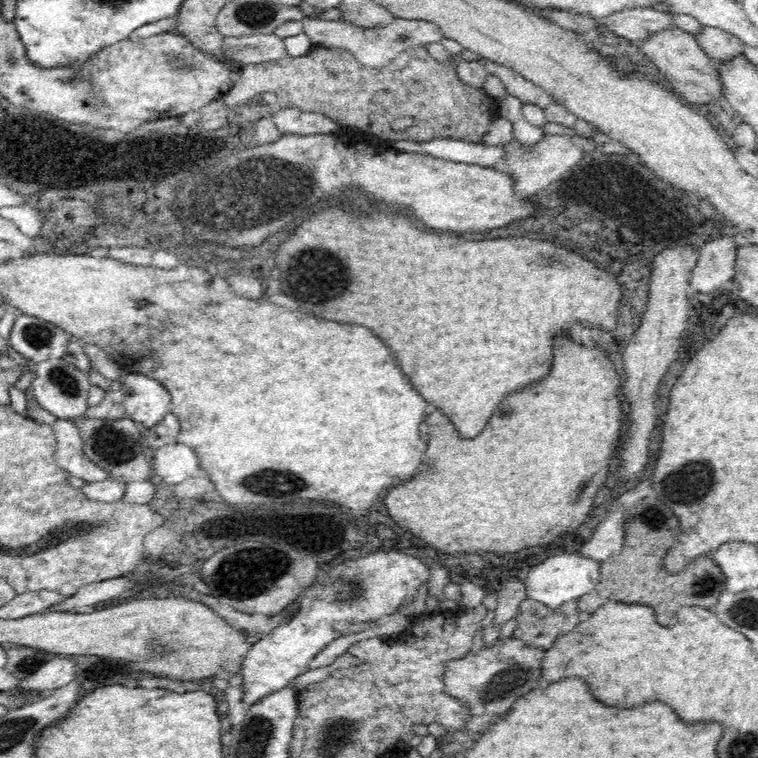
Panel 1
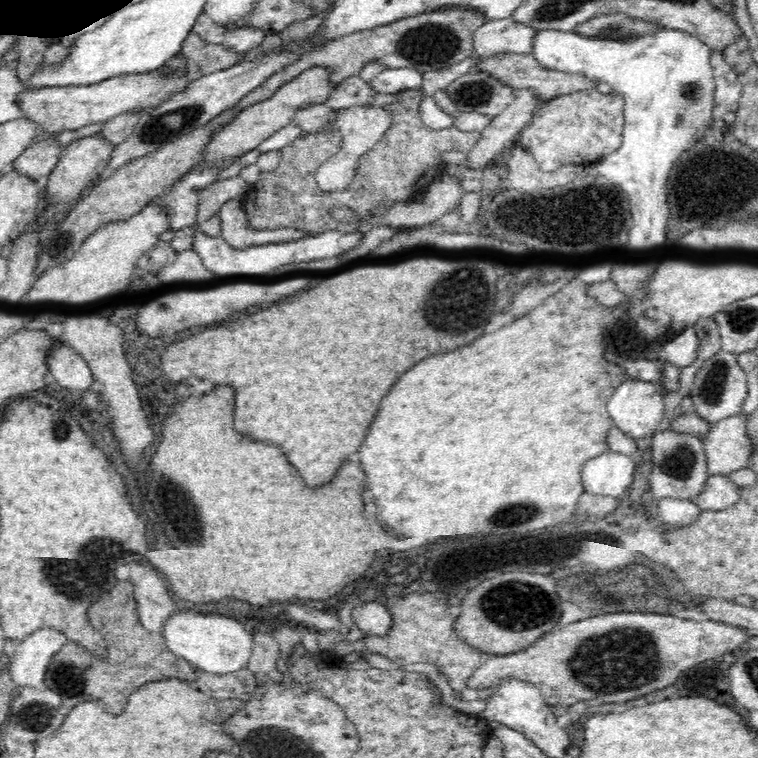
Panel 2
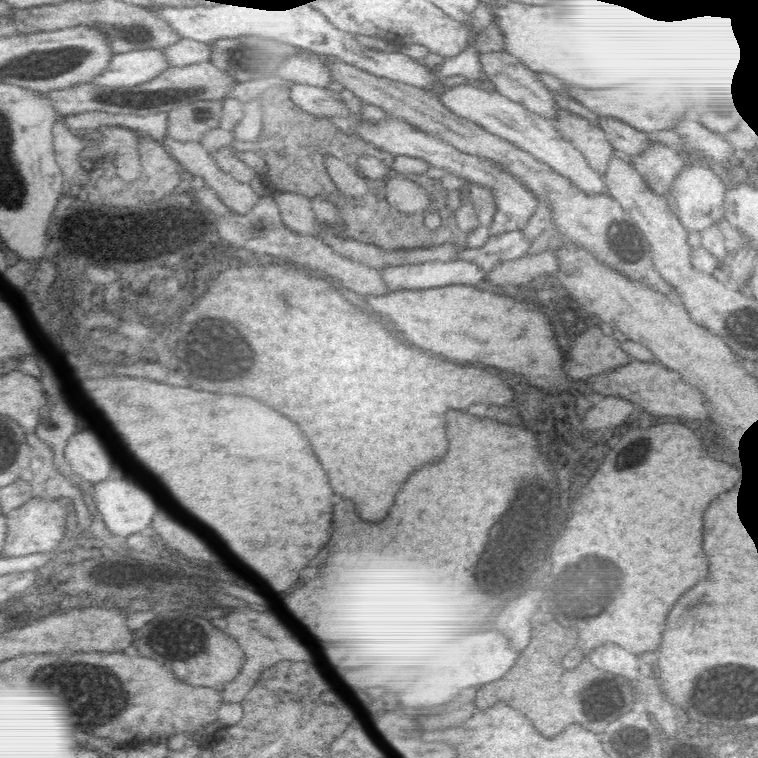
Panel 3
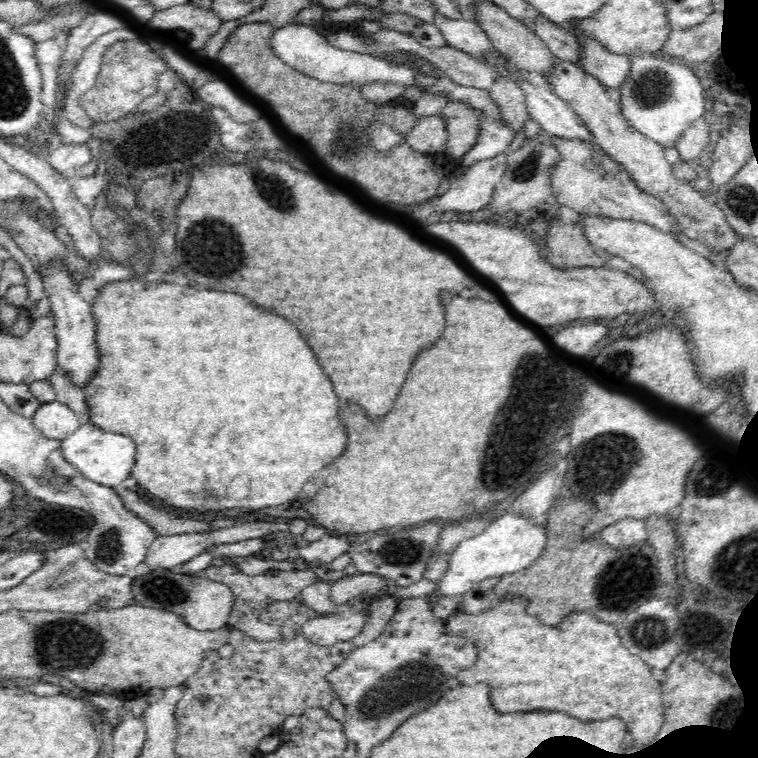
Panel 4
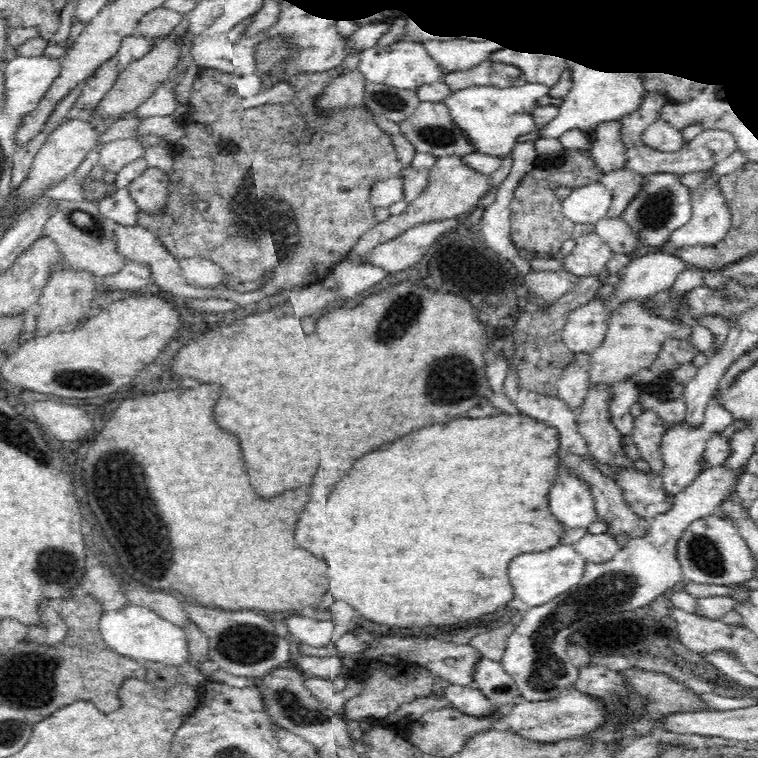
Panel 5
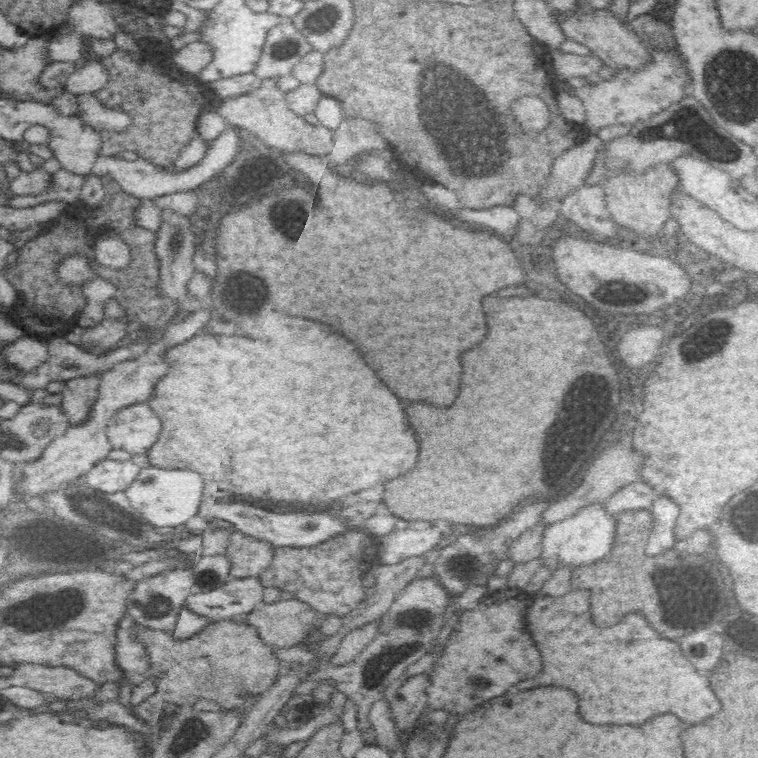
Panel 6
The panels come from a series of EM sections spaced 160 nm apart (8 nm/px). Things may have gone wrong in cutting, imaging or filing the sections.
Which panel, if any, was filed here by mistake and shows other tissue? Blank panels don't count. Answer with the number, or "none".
none

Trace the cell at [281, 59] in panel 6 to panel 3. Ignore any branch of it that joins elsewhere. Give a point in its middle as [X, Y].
[177, 86]

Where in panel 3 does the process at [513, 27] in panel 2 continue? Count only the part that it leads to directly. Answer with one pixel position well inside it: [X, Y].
[184, 53]

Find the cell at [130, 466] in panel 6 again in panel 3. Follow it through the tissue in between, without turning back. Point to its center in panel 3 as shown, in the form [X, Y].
[92, 455]

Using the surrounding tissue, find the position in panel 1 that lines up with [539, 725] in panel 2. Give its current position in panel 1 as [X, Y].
[253, 693]

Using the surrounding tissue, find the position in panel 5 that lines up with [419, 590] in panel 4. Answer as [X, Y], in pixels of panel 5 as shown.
[233, 682]

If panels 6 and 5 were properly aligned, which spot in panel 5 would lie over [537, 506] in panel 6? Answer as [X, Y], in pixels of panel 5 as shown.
[170, 585]

